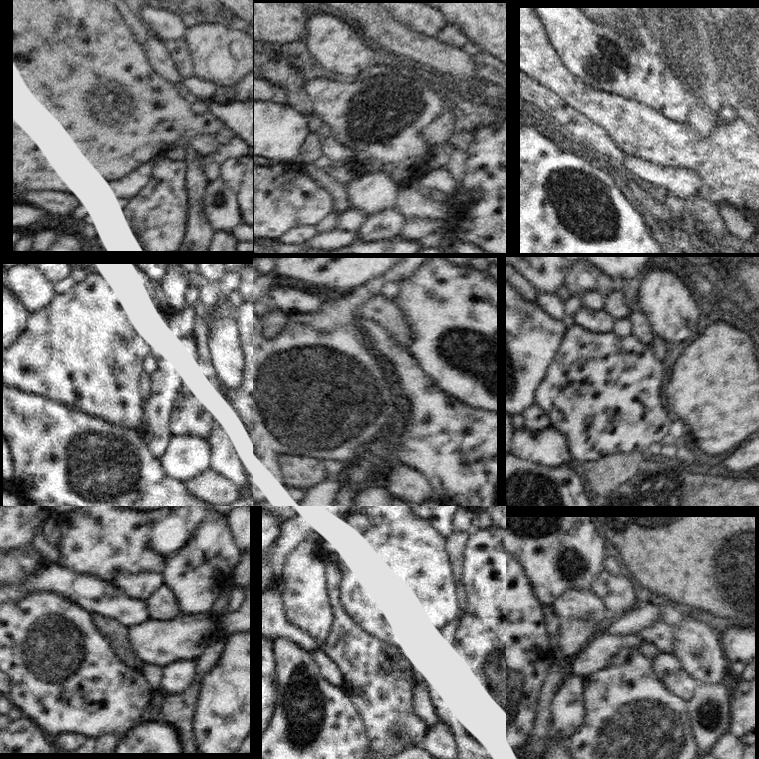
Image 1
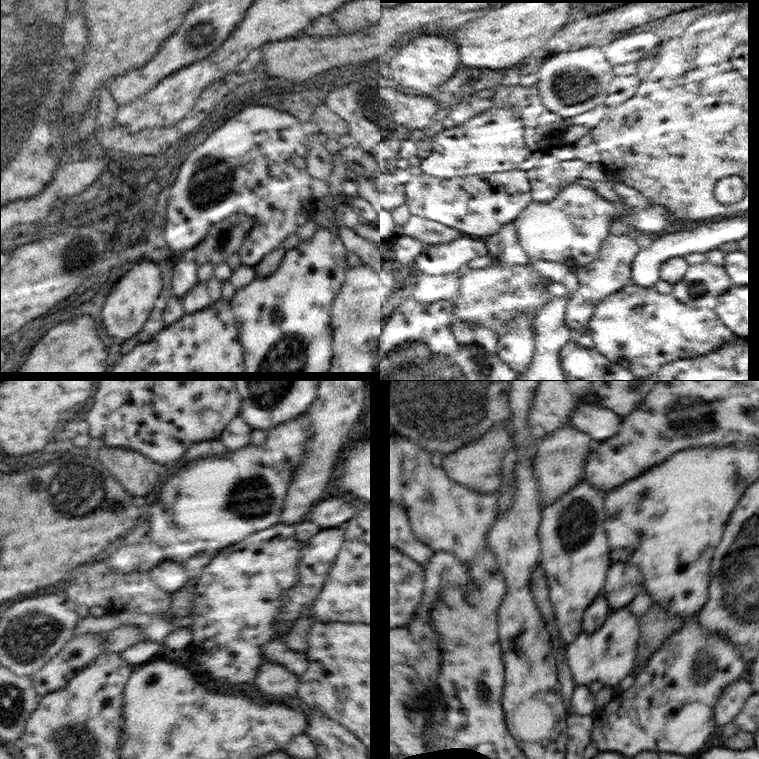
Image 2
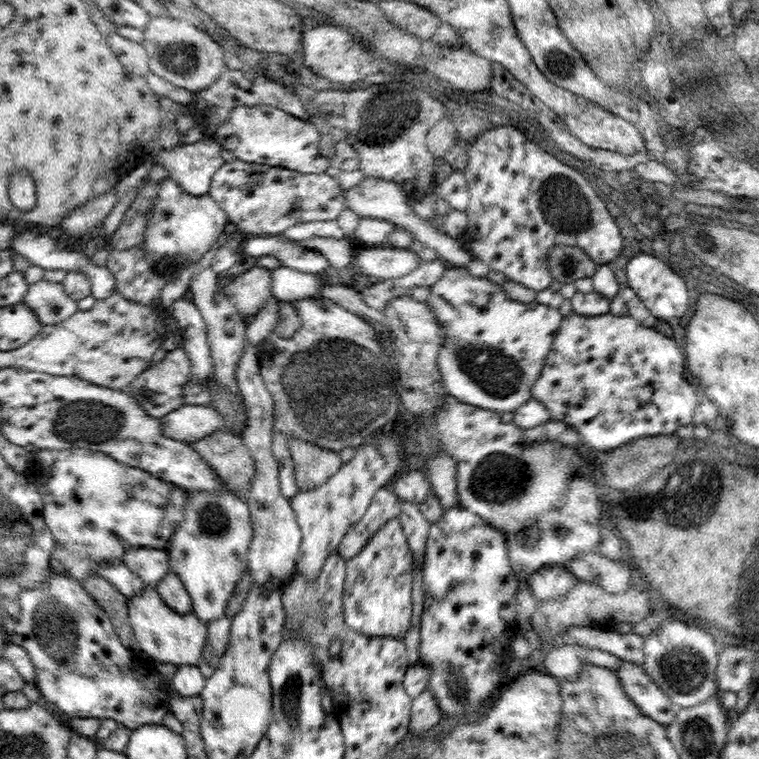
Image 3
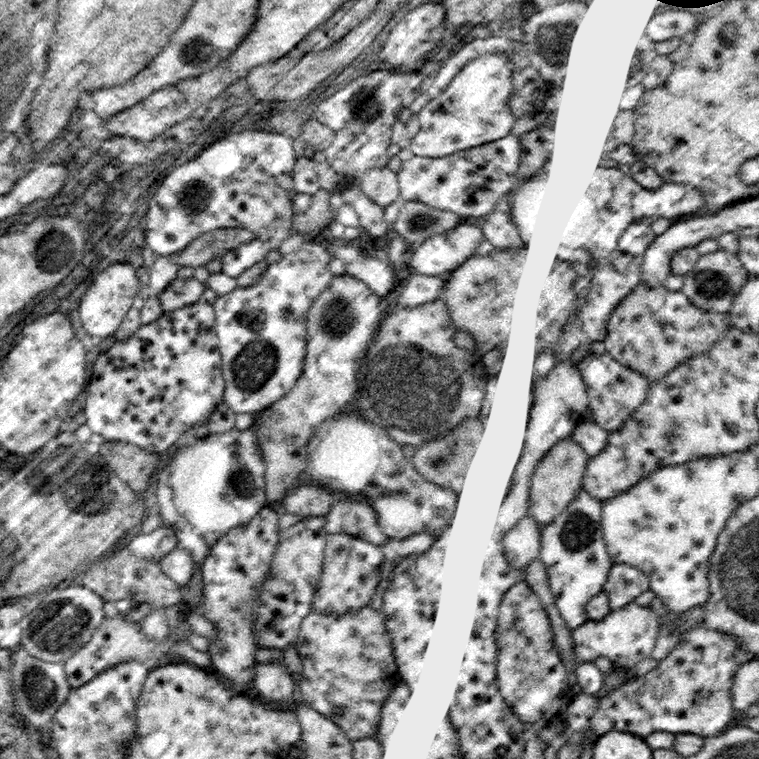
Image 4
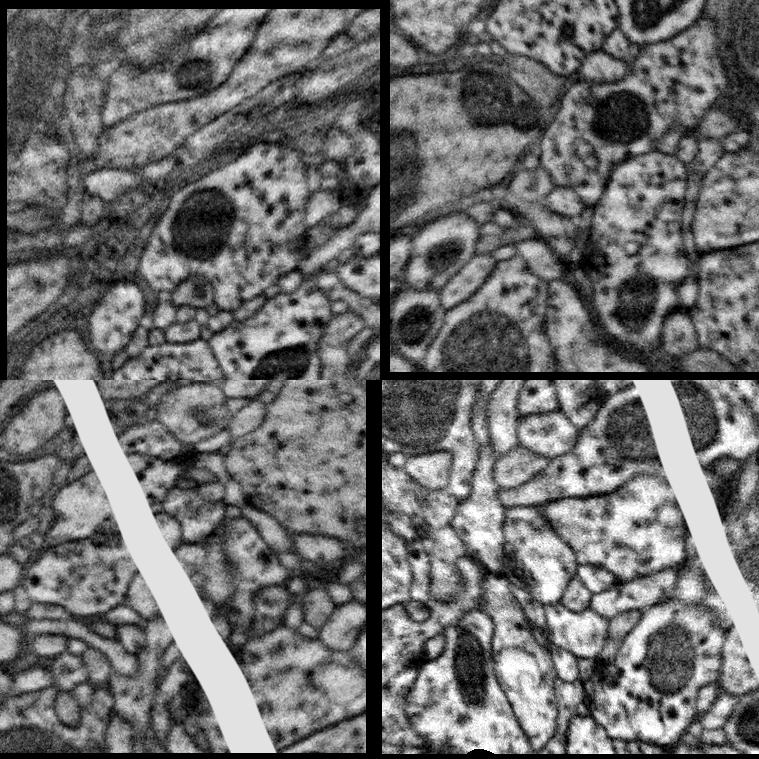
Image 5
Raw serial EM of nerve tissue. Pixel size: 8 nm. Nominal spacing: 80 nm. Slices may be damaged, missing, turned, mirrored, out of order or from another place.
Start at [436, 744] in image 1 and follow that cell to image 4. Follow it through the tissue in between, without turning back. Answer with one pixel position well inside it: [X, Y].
[272, 680]

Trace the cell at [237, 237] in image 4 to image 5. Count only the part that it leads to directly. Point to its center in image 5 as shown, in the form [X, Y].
[197, 291]

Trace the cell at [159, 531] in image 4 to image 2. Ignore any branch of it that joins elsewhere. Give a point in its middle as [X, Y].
[143, 557]

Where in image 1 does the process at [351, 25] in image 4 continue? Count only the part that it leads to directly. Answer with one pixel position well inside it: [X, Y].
[421, 17]

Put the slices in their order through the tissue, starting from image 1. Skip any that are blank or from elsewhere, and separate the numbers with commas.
1, 5, 3, 2, 4

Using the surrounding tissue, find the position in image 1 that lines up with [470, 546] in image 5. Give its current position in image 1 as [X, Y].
[278, 557]

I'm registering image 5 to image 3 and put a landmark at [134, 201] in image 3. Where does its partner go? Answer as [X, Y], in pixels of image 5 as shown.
[259, 536]

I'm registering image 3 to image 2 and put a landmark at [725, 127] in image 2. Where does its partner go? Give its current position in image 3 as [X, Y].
[19, 91]

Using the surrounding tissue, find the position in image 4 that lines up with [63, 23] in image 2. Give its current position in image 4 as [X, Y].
[36, 32]

